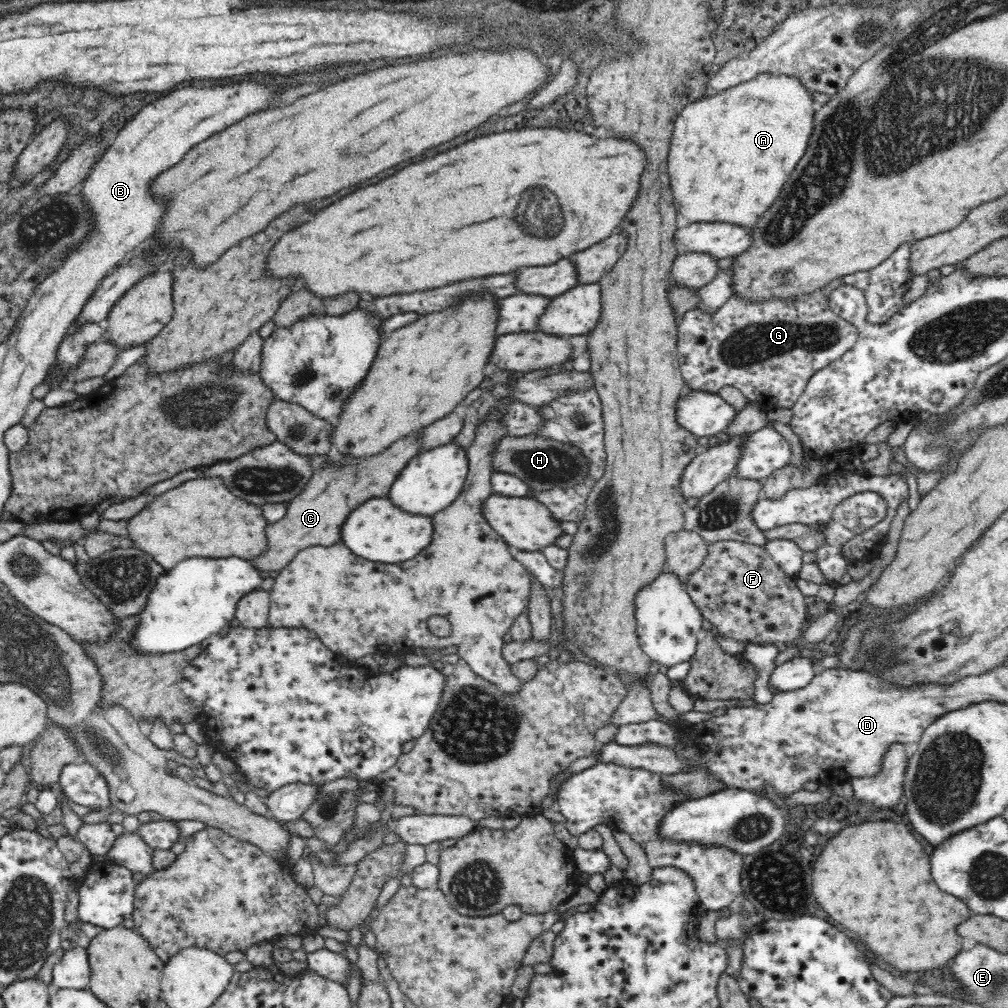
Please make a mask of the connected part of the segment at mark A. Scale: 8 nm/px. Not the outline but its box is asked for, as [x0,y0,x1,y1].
[668,74,816,229]

